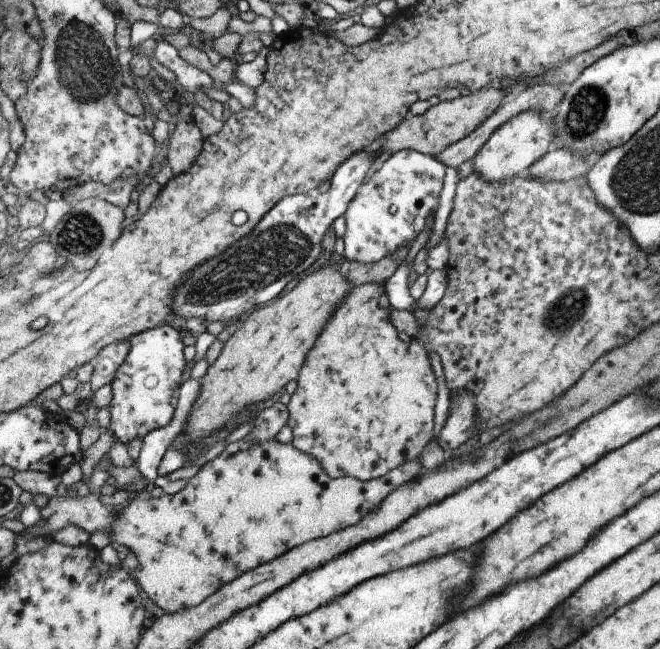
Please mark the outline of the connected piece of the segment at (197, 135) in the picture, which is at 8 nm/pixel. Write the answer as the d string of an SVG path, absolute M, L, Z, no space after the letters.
M193 119L176 122L170 145L163 149L175 176L185 173L193 165L202 152L205 139Z

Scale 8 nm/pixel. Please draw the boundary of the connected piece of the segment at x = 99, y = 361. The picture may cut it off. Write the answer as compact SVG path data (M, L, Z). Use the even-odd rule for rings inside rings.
M122 341L105 346L94 358L91 390L96 392L104 385L110 385L116 370L124 362L129 353L130 343Z

